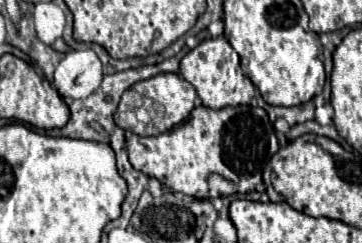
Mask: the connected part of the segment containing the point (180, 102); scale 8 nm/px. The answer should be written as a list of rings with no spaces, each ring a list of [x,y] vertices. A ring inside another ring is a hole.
[[[157,74],[125,90],[113,118],[115,124],[127,132],[133,132],[137,136],[157,136],[181,124],[193,110],[195,100],[197,100],[197,92],[185,78],[181,78],[179,74]],[[131,114],[135,116],[133,128],[131,128]]]

